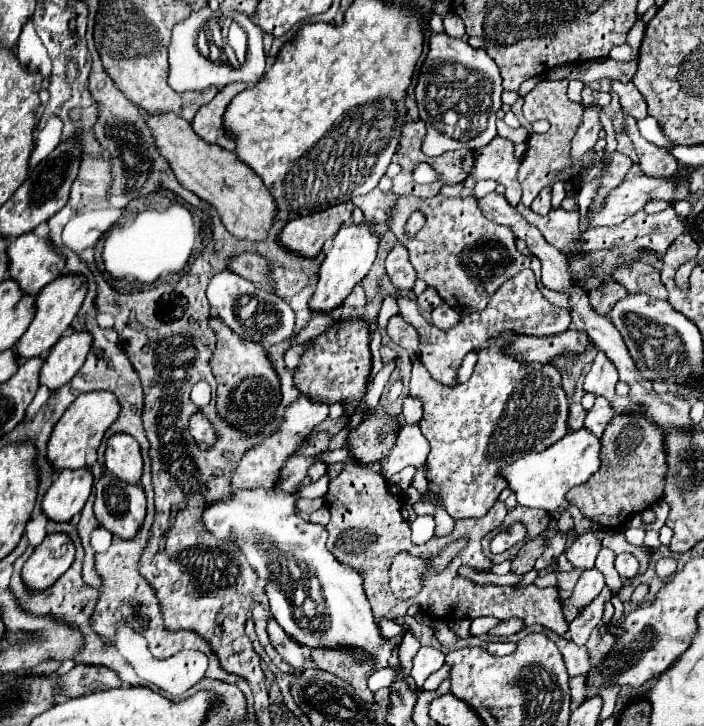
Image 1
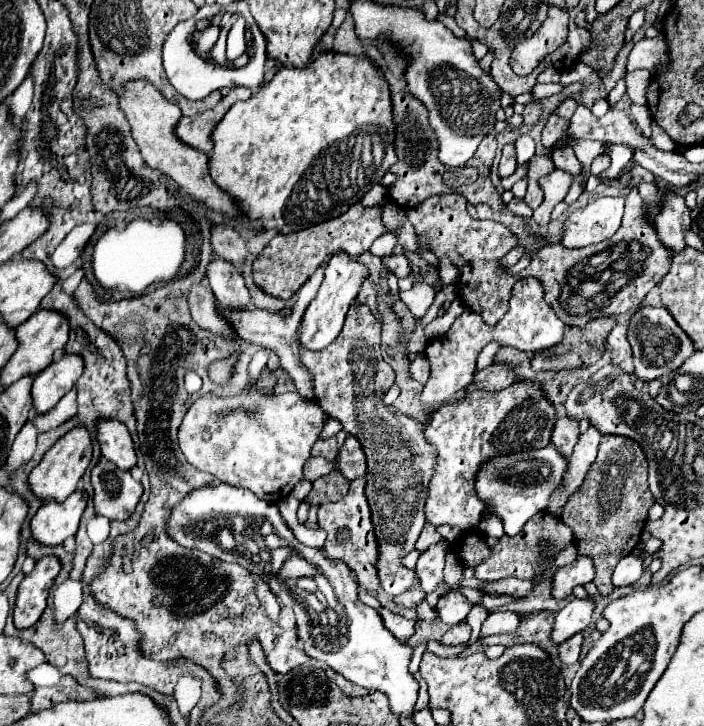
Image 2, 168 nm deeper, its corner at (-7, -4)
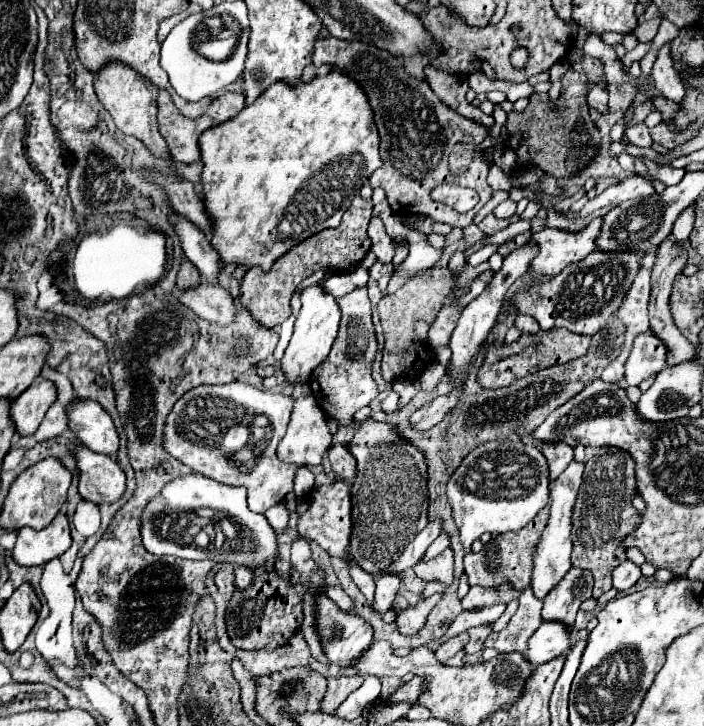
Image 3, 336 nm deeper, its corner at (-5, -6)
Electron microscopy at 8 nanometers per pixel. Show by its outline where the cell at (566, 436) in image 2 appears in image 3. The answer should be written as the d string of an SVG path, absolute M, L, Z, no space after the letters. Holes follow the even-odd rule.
M558 441L558 443L542 443L538 445L538 449L544 453L544 457L548 459L548 467L550 467L550 479L554 481L554 477L558 477L566 467L568 463L572 461L572 447L566 445L564 441Z

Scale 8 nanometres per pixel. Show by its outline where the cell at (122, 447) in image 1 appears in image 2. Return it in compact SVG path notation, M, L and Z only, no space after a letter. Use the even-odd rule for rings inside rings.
M98 419L96 421L96 441L100 445L102 457L112 461L118 469L130 471L136 465L134 443L124 423L116 419Z

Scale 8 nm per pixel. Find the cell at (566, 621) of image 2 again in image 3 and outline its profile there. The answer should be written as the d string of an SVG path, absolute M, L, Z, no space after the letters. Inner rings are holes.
M546 621L528 641L524 657L532 665L542 665L572 647L572 631L562 621Z

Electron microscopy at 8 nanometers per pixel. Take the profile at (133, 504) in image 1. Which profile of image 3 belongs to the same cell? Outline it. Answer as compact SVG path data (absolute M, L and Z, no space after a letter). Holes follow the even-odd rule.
M78 445L76 459L80 471L78 491L86 501L102 505L114 503L124 495L126 475L112 457L92 453L84 445Z

